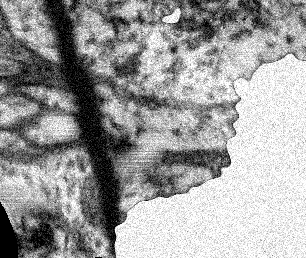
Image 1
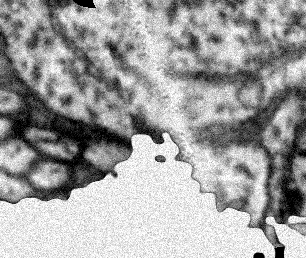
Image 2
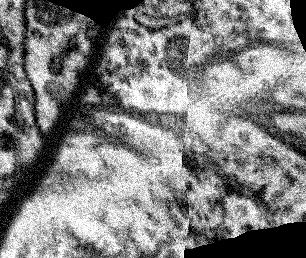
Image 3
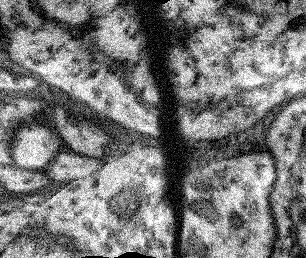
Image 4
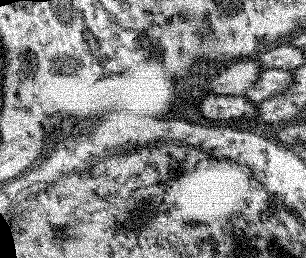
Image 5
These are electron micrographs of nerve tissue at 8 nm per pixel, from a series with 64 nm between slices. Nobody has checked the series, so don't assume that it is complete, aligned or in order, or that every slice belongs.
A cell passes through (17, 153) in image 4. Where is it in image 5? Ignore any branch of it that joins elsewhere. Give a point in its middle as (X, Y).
(270, 81)

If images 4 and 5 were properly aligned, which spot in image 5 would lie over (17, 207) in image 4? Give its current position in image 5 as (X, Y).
(294, 27)

